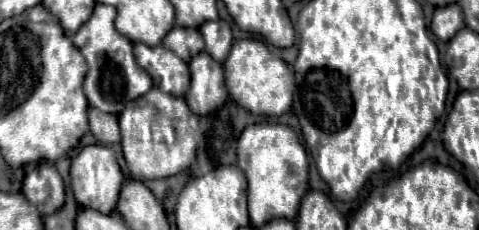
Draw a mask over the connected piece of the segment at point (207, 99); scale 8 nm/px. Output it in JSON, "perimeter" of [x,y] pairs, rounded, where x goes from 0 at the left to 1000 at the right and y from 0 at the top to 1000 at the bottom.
{"perimeter":[[[415,226],[395,270],[399,296],[399,383],[386,417],[395,470],[415,496],[441,496],[457,478],[474,435],[470,348],[466,348],[466,287],[445,270],[432,226]]]}

